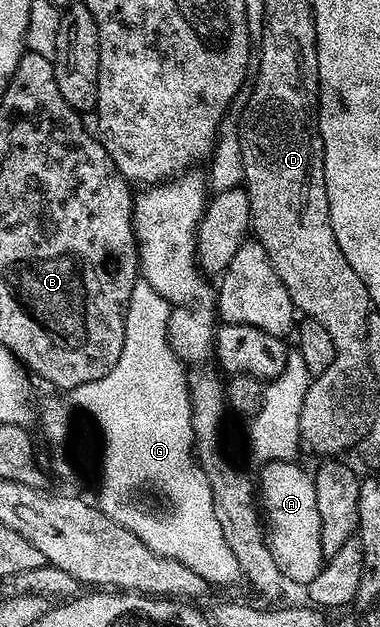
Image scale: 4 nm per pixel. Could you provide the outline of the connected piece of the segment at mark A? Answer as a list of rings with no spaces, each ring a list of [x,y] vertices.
[[[272,460],[263,462],[256,477],[256,498],[261,514],[265,541],[281,574],[301,585],[307,585],[320,570],[324,556],[321,551],[321,516],[318,515],[314,479],[298,467],[297,462]]]

